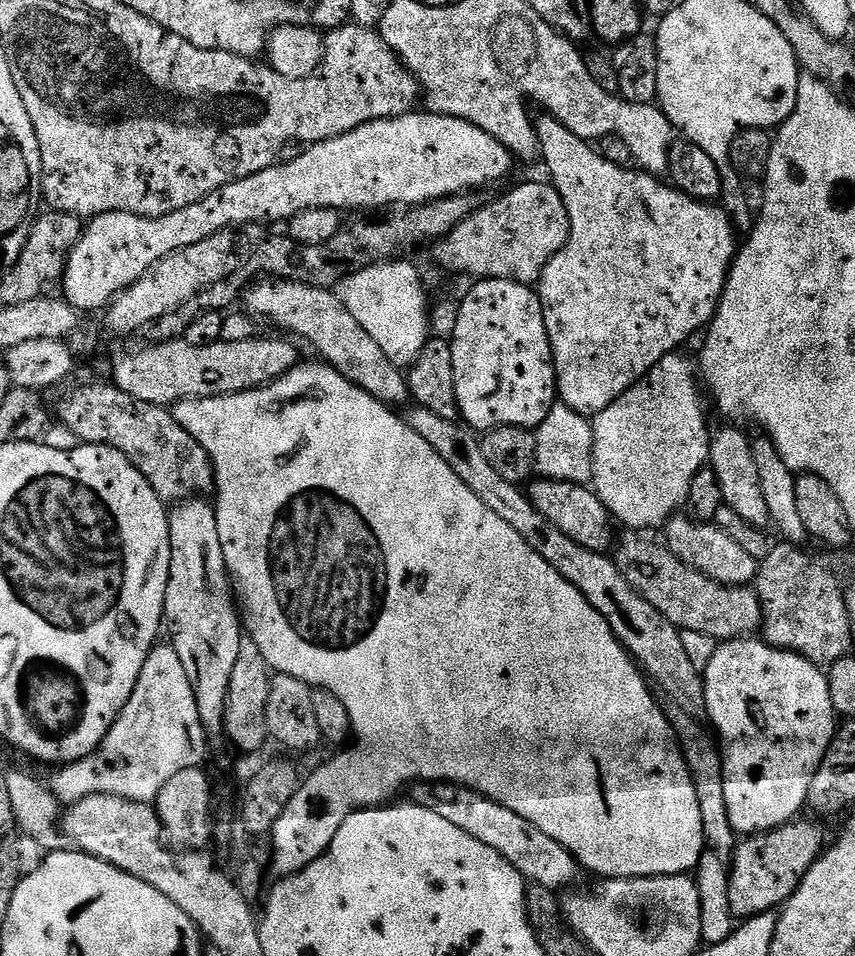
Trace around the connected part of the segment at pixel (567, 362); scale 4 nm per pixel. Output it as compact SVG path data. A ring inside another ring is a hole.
M544 114L541 117L541 120L535 121L536 136L540 140L540 156L545 166L552 171L550 183L558 190L568 211L570 234L566 246L562 246L562 250L558 250L554 258L550 258L546 270L542 270L538 281L538 295L552 347L552 361L556 367L556 390L559 403L570 406L570 410L591 418L606 410L606 406L613 404L626 390L630 390L633 384L638 383L651 368L658 362L662 362L664 356L673 355L680 350L680 347L699 328L701 331L711 324L724 298L728 272L736 260L738 229L723 207L713 206L703 200L695 200L693 196L687 196L671 183L663 184L660 181L663 179L657 178L651 172L637 170L632 166L615 165L614 162L607 161L601 156L589 141L578 138L578 134L566 130L566 126L562 126L562 122L558 122L553 116Z

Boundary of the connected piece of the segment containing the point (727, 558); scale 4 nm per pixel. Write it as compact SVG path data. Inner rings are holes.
M677 514L663 525L663 539L666 547L677 556L682 562L686 562L694 570L706 574L712 580L717 580L719 584L743 584L751 585L756 578L758 562L730 538L714 522L705 522L693 518L688 514ZM668 539L668 540L667 540Z

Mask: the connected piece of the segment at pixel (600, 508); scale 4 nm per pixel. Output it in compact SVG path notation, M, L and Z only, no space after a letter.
M536 478L527 485L528 499L545 518L550 518L566 538L574 538L586 550L611 553L614 548L614 535L612 536L612 524L614 517L608 507L596 497L591 487L583 484L571 484L565 480L545 480Z

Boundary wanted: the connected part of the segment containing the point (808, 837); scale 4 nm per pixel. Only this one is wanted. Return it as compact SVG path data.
M797 818L783 824L781 828L772 828L769 832L757 832L754 836L741 839L730 861L730 906L733 917L749 916L755 918L779 909L798 890L802 878L814 866L816 859L825 851L824 828L812 820Z

